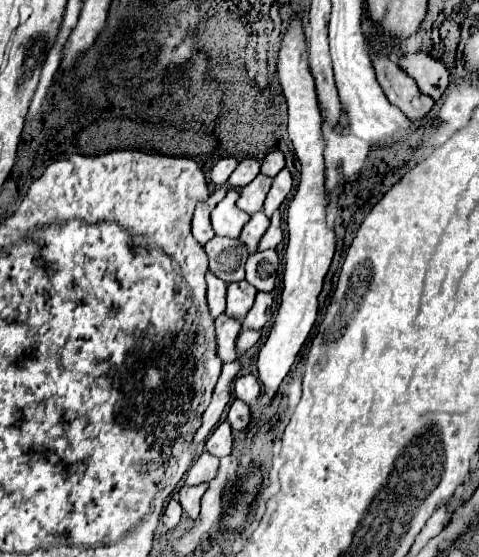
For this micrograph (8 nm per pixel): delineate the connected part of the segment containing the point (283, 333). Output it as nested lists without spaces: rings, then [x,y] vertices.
[[[293,20],[287,28],[287,34],[283,38],[283,48],[279,52],[279,82],[283,88],[283,94],[287,98],[289,106],[289,138],[293,142],[295,154],[301,162],[301,182],[297,186],[297,192],[289,204],[289,216],[287,216],[287,230],[289,230],[289,242],[285,252],[285,274],[283,274],[283,292],[281,292],[281,304],[275,316],[275,324],[271,326],[267,342],[261,346],[257,354],[257,368],[259,368],[259,380],[265,388],[267,402],[271,402],[277,394],[277,388],[281,380],[291,370],[303,342],[307,340],[315,320],[317,320],[317,296],[323,288],[323,278],[329,270],[329,264],[335,254],[335,232],[327,228],[325,224],[325,164],[323,164],[323,148],[325,138],[321,132],[321,112],[317,106],[317,94],[313,76],[309,72],[307,62],[307,44],[305,34],[299,24],[299,20]]]

